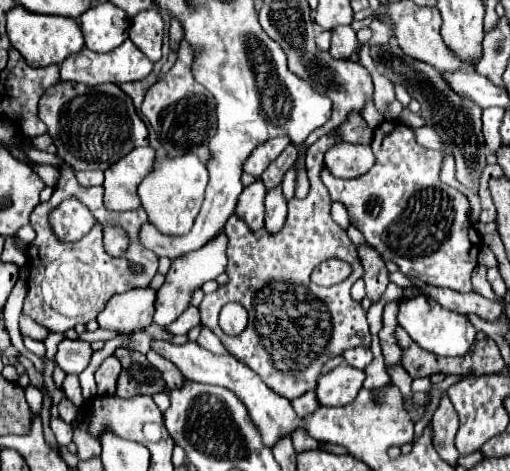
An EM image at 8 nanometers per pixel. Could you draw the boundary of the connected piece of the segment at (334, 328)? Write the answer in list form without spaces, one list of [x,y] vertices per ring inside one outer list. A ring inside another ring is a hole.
[[[325,135],[307,151],[305,167],[311,191],[305,199],[289,201],[289,215],[281,231],[269,233],[265,227],[251,231],[241,217],[235,217],[235,213],[229,217],[225,225],[225,235],[229,239],[229,283],[211,295],[205,295],[199,305],[201,323],[219,337],[229,355],[249,365],[249,369],[253,369],[261,381],[269,385],[269,389],[287,399],[315,391],[317,375],[331,357],[337,357],[351,347],[371,345],[367,311],[349,295],[351,285],[363,275],[363,267],[345,229],[341,229],[329,215],[331,199],[319,179],[323,155],[335,143],[339,143],[337,137]],[[327,259],[343,259],[351,263],[353,273],[343,283],[333,287],[313,285],[311,271]],[[231,301],[241,303],[249,311],[249,325],[237,337],[225,335],[217,325],[221,303]]]

